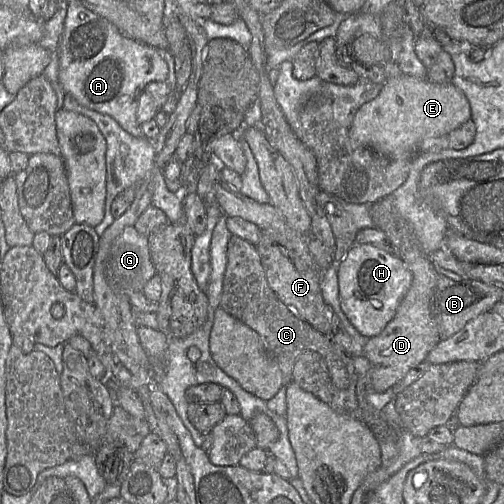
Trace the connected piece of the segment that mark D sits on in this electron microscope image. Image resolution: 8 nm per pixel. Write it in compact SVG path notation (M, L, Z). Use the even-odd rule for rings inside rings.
M390 197L372 203L370 214L374 227L387 235L395 253L404 261L413 277L394 318L377 336L367 340L363 350L363 356L370 363L366 389L372 387L376 392L382 393L391 390L410 369L426 361L428 353L441 340L438 326L431 314L431 298L439 275L429 257L423 253L411 224L397 213Z

